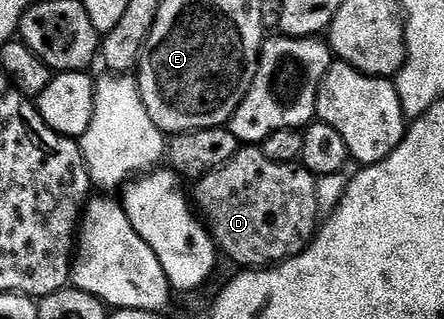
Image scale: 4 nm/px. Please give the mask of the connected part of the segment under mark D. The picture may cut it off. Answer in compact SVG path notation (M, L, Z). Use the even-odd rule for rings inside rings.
M239 147L228 163L216 171L208 171L208 175L197 181L193 186L194 193L192 189L192 201L225 260L227 257L235 261L243 270L264 269L303 253L313 241L314 234L320 228L317 186L318 178L300 163L272 163L272 159L268 159L260 147Z

